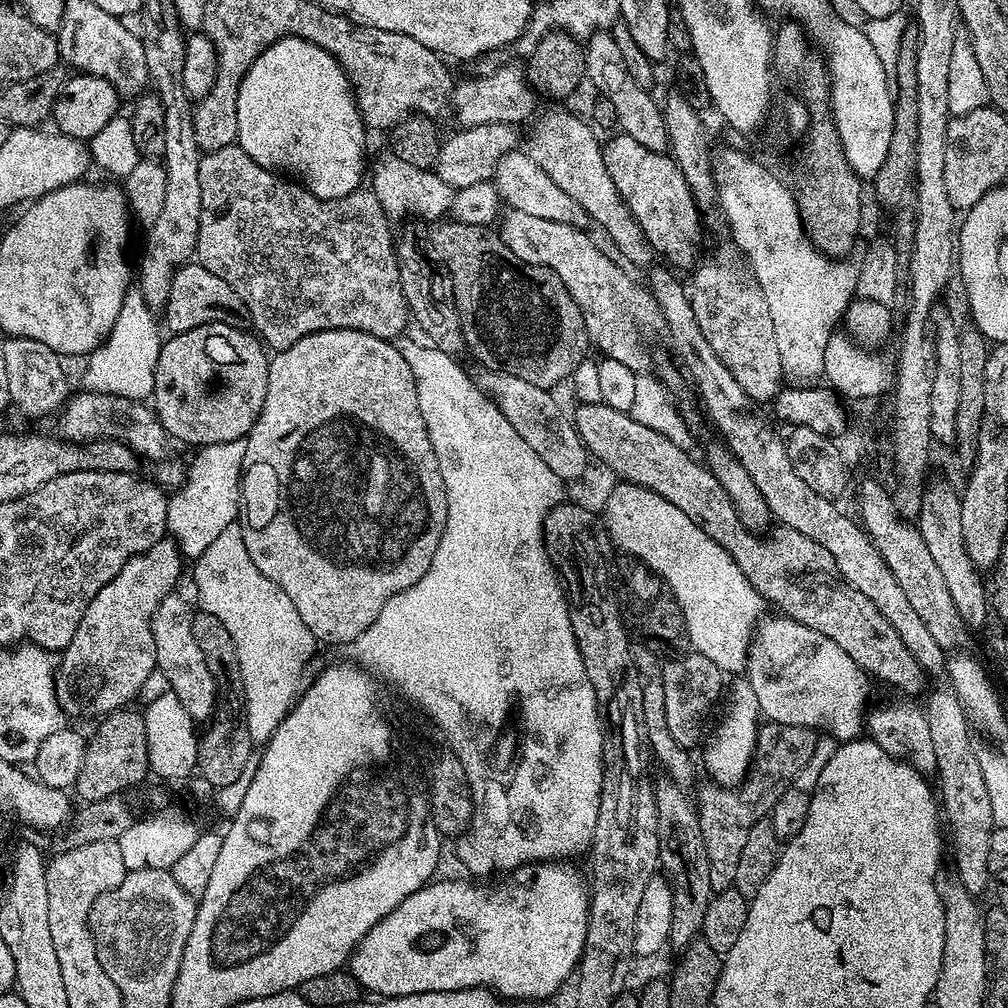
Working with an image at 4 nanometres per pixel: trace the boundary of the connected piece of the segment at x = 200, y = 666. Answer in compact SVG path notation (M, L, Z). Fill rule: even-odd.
M173 594L162 598L158 610L152 615L152 633L154 634L154 650L156 651L156 666L166 674L169 691L178 696L186 713L195 722L208 722L213 719L212 711L216 708L216 684L218 678L210 674L210 666L206 666L206 658L194 639L194 608L191 603Z

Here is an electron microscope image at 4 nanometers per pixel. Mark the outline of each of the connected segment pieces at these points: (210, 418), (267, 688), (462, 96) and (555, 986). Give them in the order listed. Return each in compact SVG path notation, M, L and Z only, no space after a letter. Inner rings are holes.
M207 324L169 335L160 346L150 397L151 407L160 419L165 433L171 439L173 436L184 444L196 444L195 446L233 442L247 437L262 410L262 402L266 402L269 359L265 345L244 328Z
M239 523L226 526L191 566L199 611L214 614L214 618L226 626L234 642L240 667L238 684L244 687L242 723L253 745L267 745L298 699L304 667L311 662L318 647L316 636L310 634L310 626L302 622L286 590L270 582L270 578L254 566L254 558L250 558L246 550L244 529Z
M504 64L497 72L492 72L489 76L480 76L477 80L464 80L455 85L452 89L452 99L450 101L451 111L456 111L457 125L460 128L473 128L483 124L510 124L519 125L519 120L524 120L536 108L537 93L526 75L525 69L516 64Z
M528 862L523 866L512 869L511 873L503 877L504 884L497 888L483 888L483 883L468 880L440 880L429 882L414 894L407 896L402 903L382 922L378 922L358 942L350 957L350 971L365 993L376 998L389 996L409 996L410 994L426 994L427 992L445 992L446 990L462 990L463 988L486 988L497 996L519 1002L519 1000L544 1000L552 996L577 971L580 956L584 953L586 930L588 929L588 902L590 899L586 880L580 877L580 872L572 862Z

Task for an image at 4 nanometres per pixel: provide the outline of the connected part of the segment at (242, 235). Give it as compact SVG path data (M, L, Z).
M236 144L226 146L217 152L204 152L201 155L200 181L202 182L202 212L200 214L196 255L194 257L195 263L201 264L206 270L210 270L210 274L218 274L218 278L222 278L222 282L226 282L227 285L231 286L238 293L238 298L242 298L242 302L246 302L251 327L254 329L255 335L269 349L289 348L294 346L294 342L298 342L315 332L342 330L343 328L374 334L378 338L392 342L401 335L399 332L407 324L410 324L408 303L404 301L402 286L398 278L394 232L388 229L390 217L385 214L382 202L378 202L378 198L371 190L357 190L346 194L346 198L338 198L337 200L320 200L314 194L310 194L307 188L297 186L285 179L283 175L258 166Z

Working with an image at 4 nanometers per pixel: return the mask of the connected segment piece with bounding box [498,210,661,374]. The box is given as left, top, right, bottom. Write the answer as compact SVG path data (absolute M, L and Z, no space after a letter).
M515 210L507 213L508 221L501 223L498 235L502 242L522 262L548 268L570 290L570 298L578 306L584 319L589 341L601 353L601 357L623 362L637 374L649 371L652 356L644 341L644 328L661 323L656 300L647 287L635 284L590 237L583 227L562 222L550 222L550 218L534 218L534 214L522 214Z

